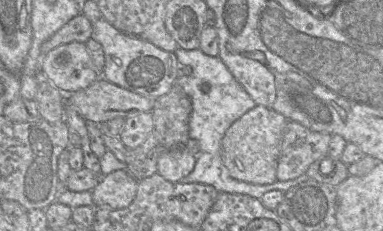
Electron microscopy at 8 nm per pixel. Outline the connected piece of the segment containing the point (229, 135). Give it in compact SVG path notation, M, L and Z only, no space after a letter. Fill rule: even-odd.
M256 105L236 120L221 141L221 158L230 175L240 181L268 185L277 181L283 132L288 120L280 113Z

